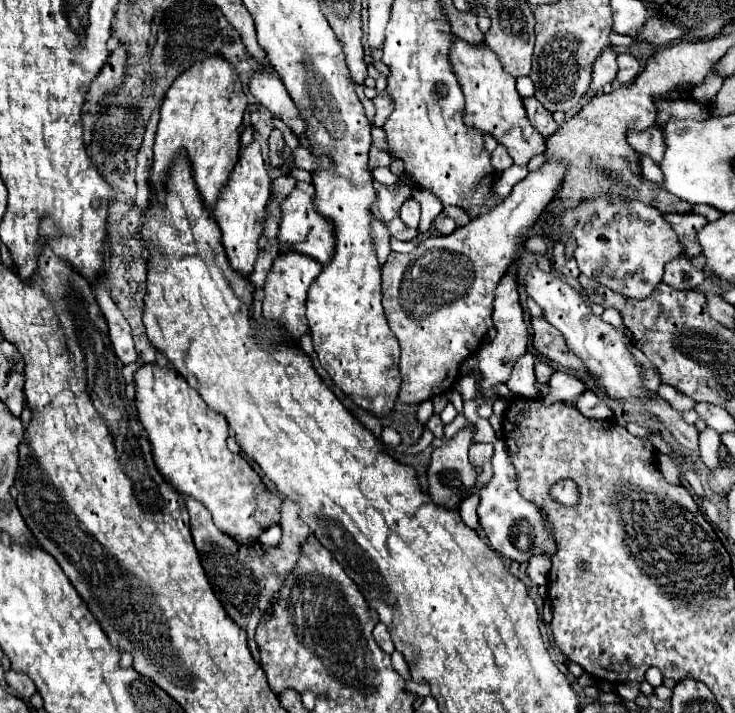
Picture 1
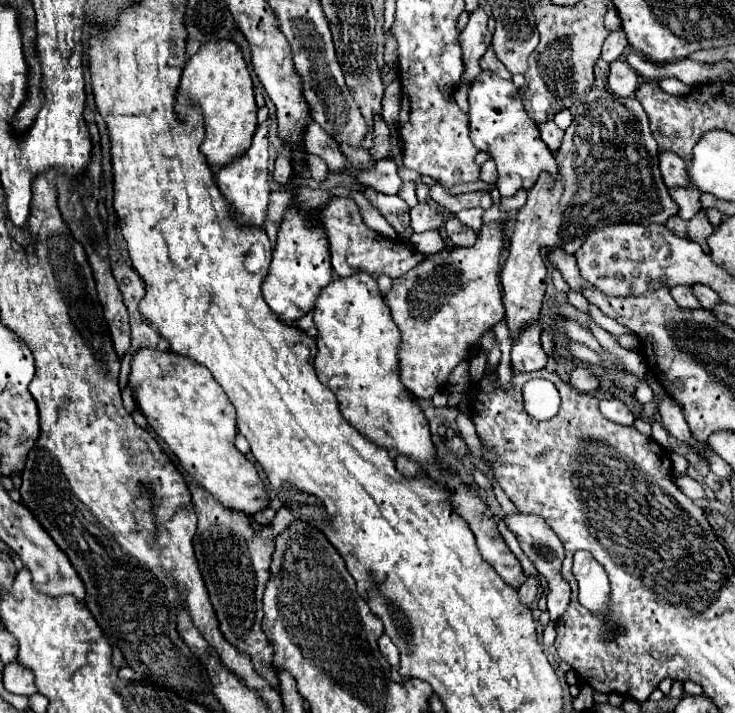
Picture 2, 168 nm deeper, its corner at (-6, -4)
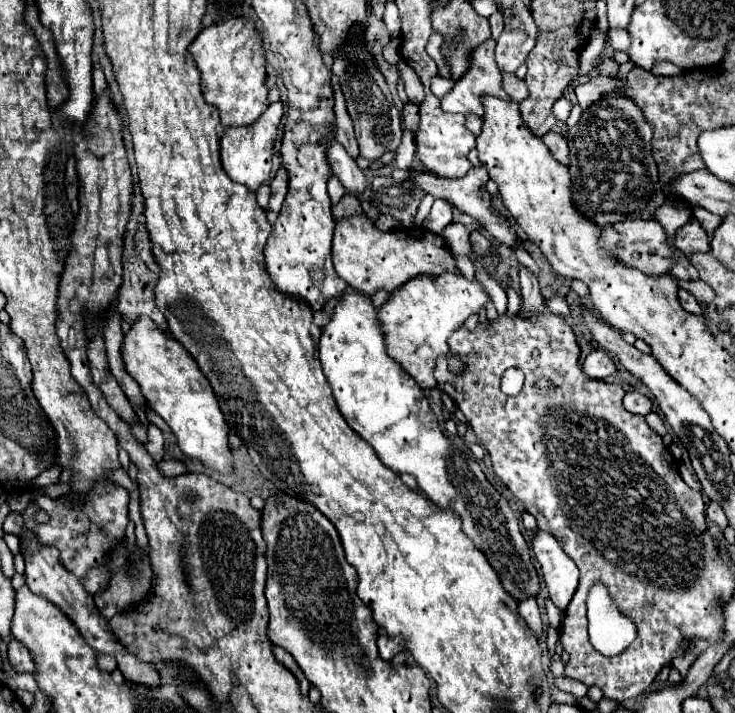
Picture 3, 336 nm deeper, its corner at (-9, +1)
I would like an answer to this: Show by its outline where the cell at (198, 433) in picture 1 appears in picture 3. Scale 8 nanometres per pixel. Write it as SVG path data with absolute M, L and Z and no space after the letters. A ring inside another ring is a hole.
M141 315L123 337L121 357L127 373L139 383L149 407L171 427L181 451L219 473L229 471L229 427L223 421L225 417L217 407L217 399L209 387L209 381L201 375L197 363L193 363L193 357L185 351L185 347L181 347L181 343L175 339L163 335L147 315Z

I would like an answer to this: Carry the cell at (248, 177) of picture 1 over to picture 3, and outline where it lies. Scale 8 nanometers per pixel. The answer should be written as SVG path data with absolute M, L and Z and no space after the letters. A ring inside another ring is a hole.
M271 103L263 115L249 127L225 127L221 133L221 163L225 173L237 181L247 185L251 191L257 191L261 183L269 179L271 173L271 157L273 157L273 143L277 137L277 127L283 117L283 103Z

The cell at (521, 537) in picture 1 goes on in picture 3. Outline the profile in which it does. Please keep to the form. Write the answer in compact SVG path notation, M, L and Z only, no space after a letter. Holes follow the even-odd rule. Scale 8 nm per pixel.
M537 531L533 535L531 547L541 565L551 601L557 605L557 609L565 611L577 591L579 583L577 565L573 563L573 559L569 559L569 555L565 555L557 539L553 539L553 535L549 533Z

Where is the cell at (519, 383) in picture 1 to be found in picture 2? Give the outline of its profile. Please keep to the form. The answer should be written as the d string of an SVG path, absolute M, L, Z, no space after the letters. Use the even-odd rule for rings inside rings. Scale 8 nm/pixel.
M534 322L534 326L526 328L526 332L522 332L522 336L514 342L512 368L516 372L532 372L546 366L546 354L540 346L540 334L542 328L538 326L538 322Z

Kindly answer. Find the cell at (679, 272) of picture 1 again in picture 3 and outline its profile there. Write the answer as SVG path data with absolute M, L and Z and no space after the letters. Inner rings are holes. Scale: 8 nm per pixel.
M679 291L679 303L685 311L693 313L693 315L703 315L703 309L699 307L699 303L693 299L693 295L689 295L687 291Z

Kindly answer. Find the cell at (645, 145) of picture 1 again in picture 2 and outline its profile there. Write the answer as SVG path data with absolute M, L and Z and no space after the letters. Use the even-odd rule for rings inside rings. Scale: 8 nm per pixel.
M670 150L660 152L660 170L668 188L688 186L686 184L686 162Z

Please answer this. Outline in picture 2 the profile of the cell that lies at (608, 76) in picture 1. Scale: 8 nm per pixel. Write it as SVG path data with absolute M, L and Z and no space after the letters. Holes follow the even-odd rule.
M618 30L618 32L612 32L608 38L606 38L606 44L602 46L602 60L606 60L606 62L614 62L614 60L618 60L622 54L624 54L624 48L626 48L626 36L624 36L624 32L622 30Z

